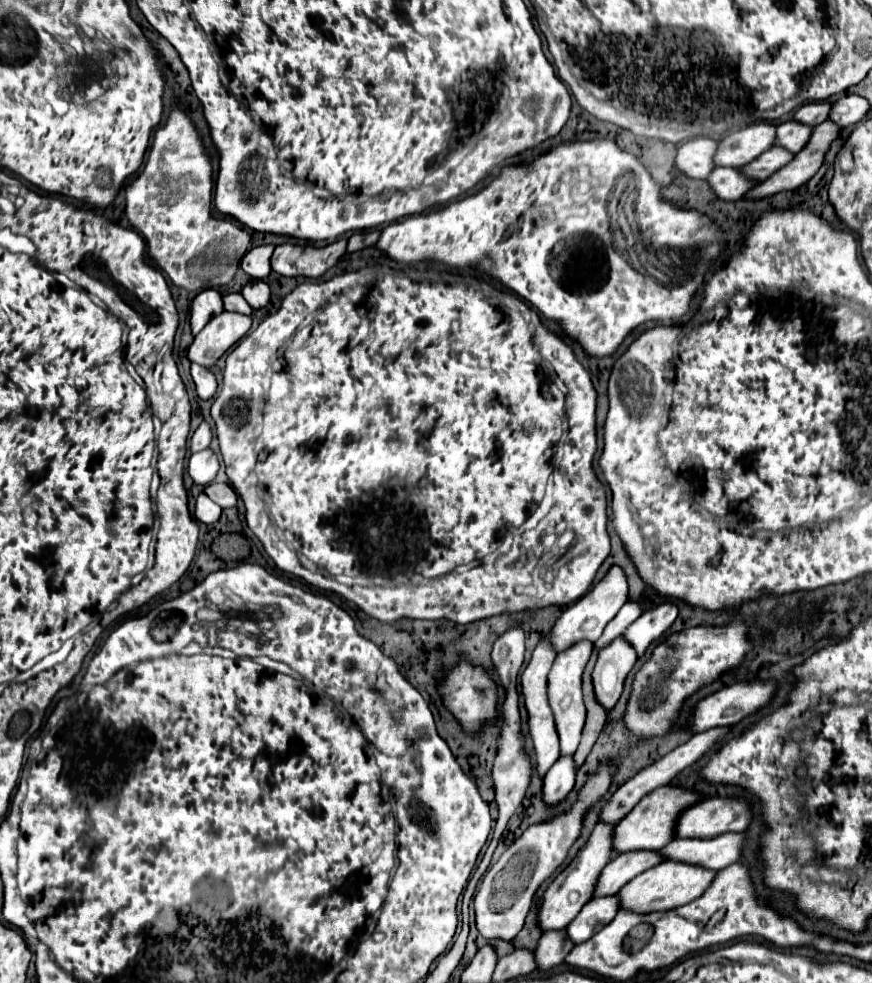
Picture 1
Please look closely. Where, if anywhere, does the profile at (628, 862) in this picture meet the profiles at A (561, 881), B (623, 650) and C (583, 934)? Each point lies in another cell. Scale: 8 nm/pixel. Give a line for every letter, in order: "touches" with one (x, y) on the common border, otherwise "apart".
A: touches (599, 874)
B: apart
C: touches (603, 896)

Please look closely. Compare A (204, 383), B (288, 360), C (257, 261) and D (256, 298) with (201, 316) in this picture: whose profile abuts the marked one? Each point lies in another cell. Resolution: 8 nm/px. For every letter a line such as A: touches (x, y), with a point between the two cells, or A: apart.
A: apart
B: apart
C: apart
D: apart

